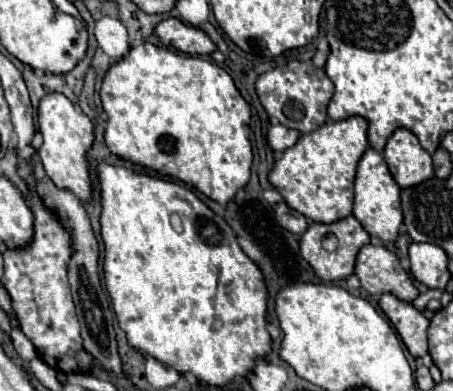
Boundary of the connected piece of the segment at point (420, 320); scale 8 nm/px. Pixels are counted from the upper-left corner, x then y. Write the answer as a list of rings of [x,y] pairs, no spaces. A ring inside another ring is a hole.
[[[382,294],[378,304],[398,330],[408,352],[414,358],[422,358],[424,354],[428,354],[428,336],[426,336],[430,324],[428,318],[424,318],[412,304],[402,302],[392,294]]]

